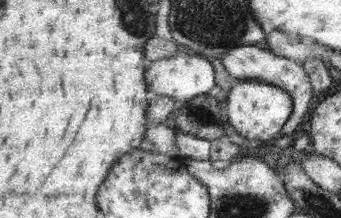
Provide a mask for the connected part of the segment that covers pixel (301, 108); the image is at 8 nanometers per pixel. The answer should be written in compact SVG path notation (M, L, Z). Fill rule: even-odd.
M257 45L235 47L233 51L226 51L225 55L221 55L222 62L225 64L227 71L232 77L239 80L253 80L260 81L261 83L271 83L275 87L280 87L292 95L294 110L292 117L284 125L281 135L291 135L297 131L297 127L303 123L305 115L309 113L309 107L313 103L313 95L316 95L314 87L312 86L311 78L304 68L304 64L287 59L285 57L279 57L275 55L271 50L265 47L259 47Z

